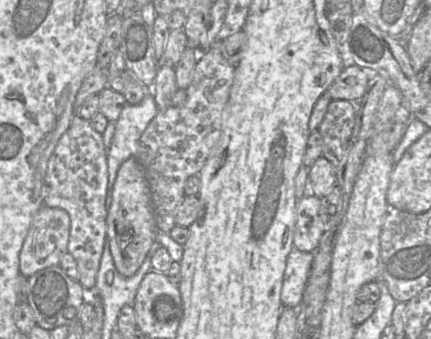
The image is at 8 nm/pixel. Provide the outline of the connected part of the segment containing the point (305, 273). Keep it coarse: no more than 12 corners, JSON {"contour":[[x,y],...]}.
{"contour":[[293,247],[281,289],[284,307],[300,304],[313,252]]}

